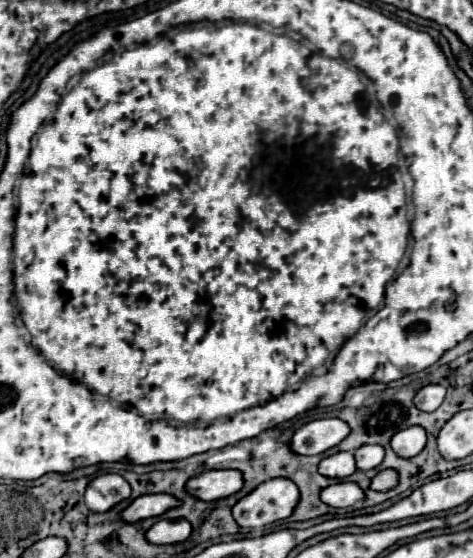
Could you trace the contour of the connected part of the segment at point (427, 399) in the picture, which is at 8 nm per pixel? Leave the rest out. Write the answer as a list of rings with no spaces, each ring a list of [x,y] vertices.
[[[428,384],[428,386],[418,390],[418,394],[414,398],[414,404],[424,412],[434,412],[444,402],[444,396],[446,396],[446,388],[444,386]]]

